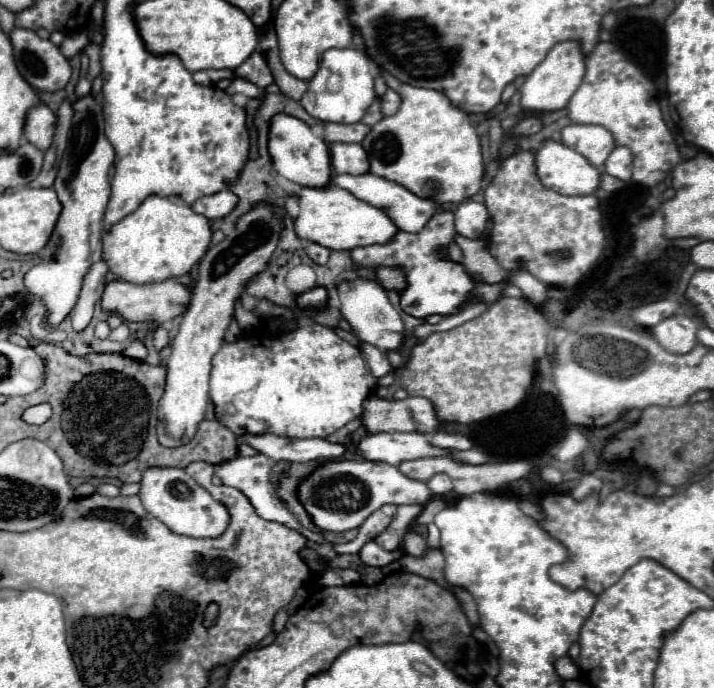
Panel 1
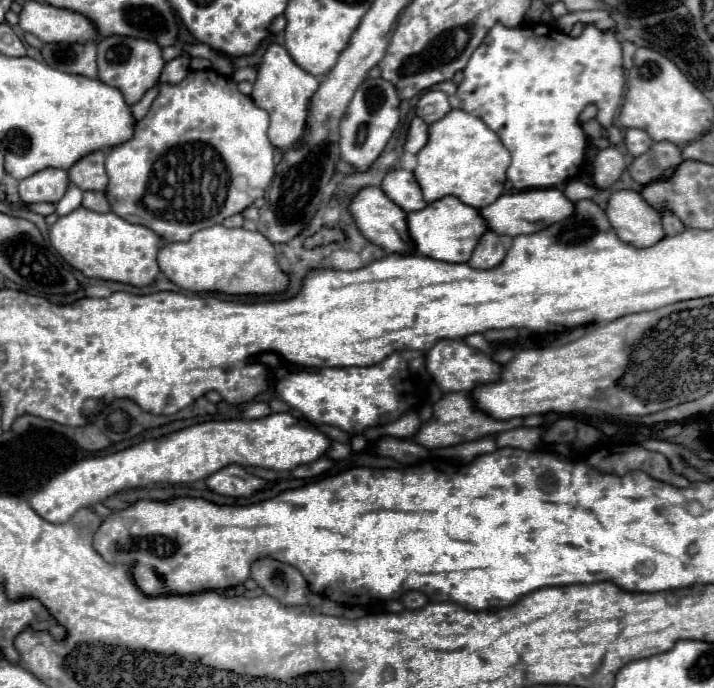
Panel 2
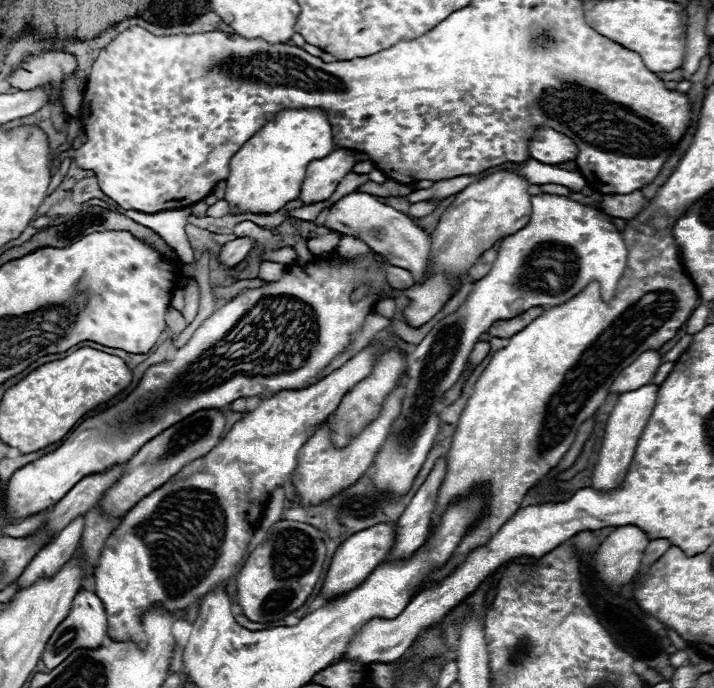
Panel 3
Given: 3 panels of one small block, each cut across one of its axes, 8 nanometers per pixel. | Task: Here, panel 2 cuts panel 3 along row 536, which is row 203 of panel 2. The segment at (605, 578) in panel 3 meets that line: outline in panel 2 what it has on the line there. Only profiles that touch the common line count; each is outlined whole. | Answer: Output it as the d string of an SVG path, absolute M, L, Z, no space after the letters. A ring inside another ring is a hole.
M616 190L608 198L608 220L620 240L646 248L664 238L660 214L636 190Z

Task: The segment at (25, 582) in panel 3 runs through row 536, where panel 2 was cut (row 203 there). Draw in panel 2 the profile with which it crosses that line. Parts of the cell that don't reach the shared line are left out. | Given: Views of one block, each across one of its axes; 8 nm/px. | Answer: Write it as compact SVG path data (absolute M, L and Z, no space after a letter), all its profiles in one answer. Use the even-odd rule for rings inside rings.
M70 184L68 190L66 190L66 194L62 196L62 200L56 204L56 214L64 216L64 214L76 210L80 204L82 204L82 190L78 186Z

